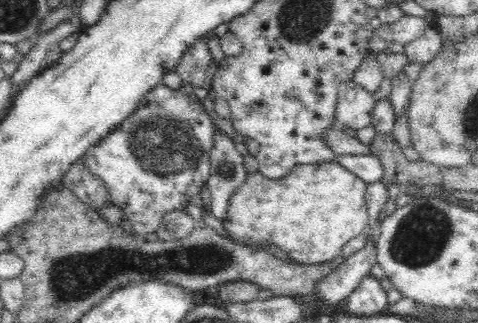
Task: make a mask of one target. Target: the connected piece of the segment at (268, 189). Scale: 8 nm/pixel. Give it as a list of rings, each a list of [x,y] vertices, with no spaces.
[[[335,160],[293,166],[278,180],[270,180],[256,170],[248,173],[246,180],[232,193],[222,223],[230,238],[238,244],[274,245],[301,265],[325,263],[340,255],[342,247],[367,227],[366,188],[366,182]]]

